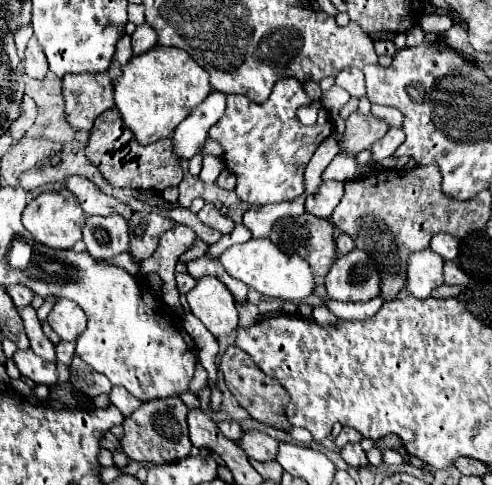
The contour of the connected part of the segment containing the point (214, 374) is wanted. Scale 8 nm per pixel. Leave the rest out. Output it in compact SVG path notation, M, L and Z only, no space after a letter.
M184 313L184 329L188 331L188 335L194 339L196 349L198 349L198 359L202 363L202 367L208 371L208 387L212 391L212 399L210 399L210 409L216 413L220 409L222 403L222 391L218 389L218 365L216 365L216 355L218 355L218 343L214 339L214 335L202 327L202 323L192 315L192 313Z

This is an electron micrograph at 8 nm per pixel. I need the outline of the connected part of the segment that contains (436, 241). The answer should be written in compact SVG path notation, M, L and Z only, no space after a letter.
M438 233L432 237L432 243L430 243L430 249L436 251L442 259L456 259L458 255L458 239L448 235L448 233Z

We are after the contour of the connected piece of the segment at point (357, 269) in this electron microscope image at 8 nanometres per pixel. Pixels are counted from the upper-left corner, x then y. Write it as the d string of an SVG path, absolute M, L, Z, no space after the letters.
M354 249L330 267L326 293L336 301L370 301L380 295L380 271L366 251Z

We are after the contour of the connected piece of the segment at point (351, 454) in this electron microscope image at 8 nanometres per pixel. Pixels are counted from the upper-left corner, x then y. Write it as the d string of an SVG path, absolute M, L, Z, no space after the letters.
M348 443L346 447L340 449L340 455L342 455L342 459L344 459L350 467L354 467L354 469L358 469L358 467L366 467L366 465L368 465L366 453L362 451L360 443Z

